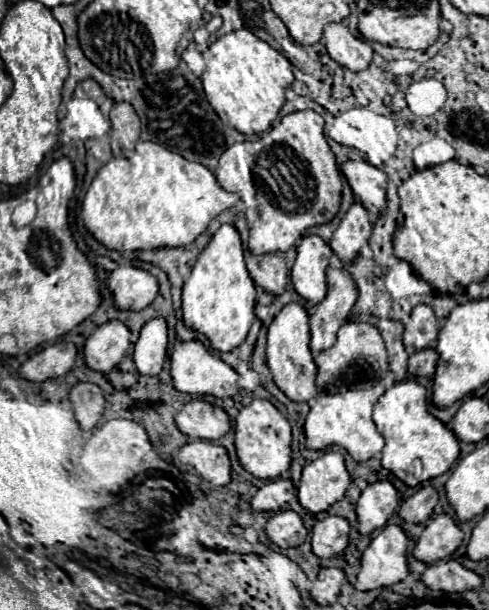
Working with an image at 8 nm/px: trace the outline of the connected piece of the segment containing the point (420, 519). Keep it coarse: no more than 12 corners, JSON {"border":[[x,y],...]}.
{"border":[[422,485],[408,497],[398,515],[406,523],[430,519],[438,493]]}

